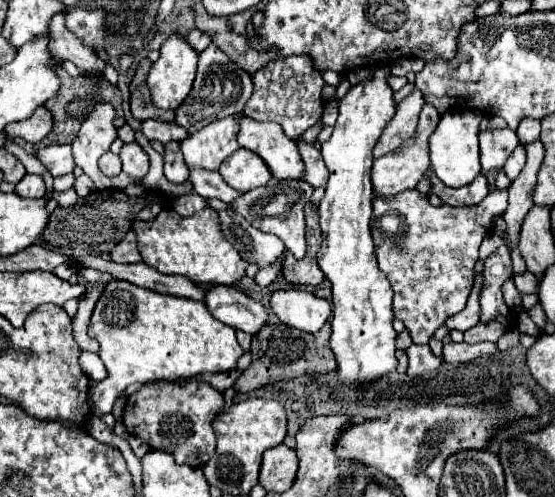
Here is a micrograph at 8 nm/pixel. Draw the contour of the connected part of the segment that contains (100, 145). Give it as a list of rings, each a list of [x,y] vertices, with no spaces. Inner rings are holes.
[[[99,104],[93,114],[81,124],[81,130],[71,144],[75,164],[95,182],[99,190],[111,186],[111,178],[107,178],[97,162],[109,150],[111,142],[117,138],[117,130],[113,126],[115,110],[111,104]]]

